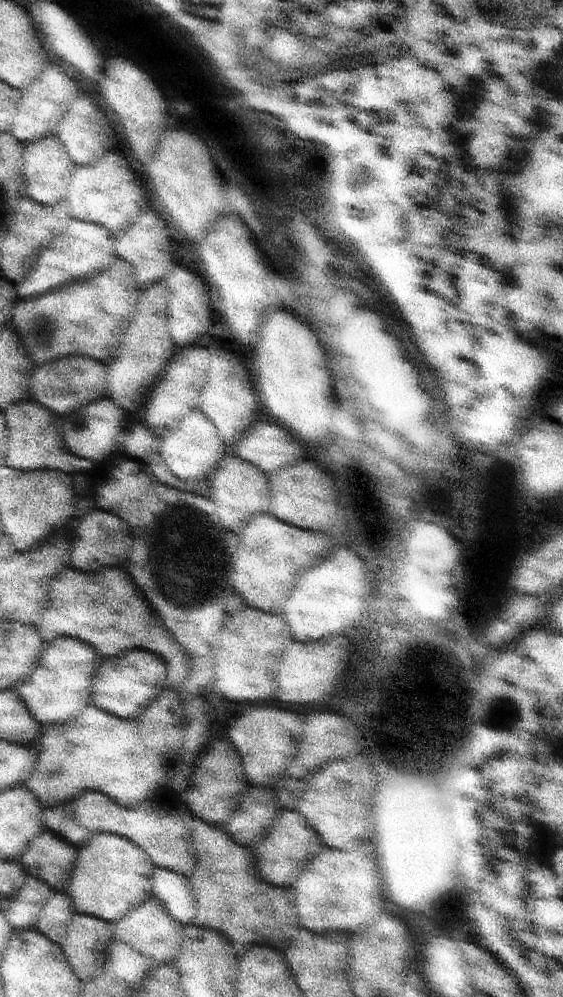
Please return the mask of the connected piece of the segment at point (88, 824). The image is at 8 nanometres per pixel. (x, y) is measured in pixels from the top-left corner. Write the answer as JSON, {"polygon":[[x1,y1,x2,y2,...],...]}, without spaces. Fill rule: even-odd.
{"polygon":[[82,792,78,798,68,802,66,806,49,806,46,809,46,826,62,839,78,847,86,846,88,840,96,834,117,834,130,838,142,850,146,850,146,858,154,867,165,867,166,870,177,871,178,874,188,874,193,877,198,870,194,842,186,837,186,826,182,826,184,806,168,806,168,814,158,814,158,810,146,810,146,806,120,806,114,799,100,792],[180,808,180,812,176,812]]}

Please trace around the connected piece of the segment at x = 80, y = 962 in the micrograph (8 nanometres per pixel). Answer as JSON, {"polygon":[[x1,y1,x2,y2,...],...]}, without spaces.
{"polygon":[[74,912,66,928,68,935,60,946,70,958,70,966,83,981,99,978,110,958,114,938,114,923,91,915]]}

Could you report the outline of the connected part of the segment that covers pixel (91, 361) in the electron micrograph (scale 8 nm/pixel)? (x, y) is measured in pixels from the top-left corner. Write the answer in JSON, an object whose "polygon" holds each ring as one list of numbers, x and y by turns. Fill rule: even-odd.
{"polygon":[[86,354,70,355,52,363,41,364,38,374,34,376,32,398,59,415,78,406,85,408,90,406,91,402,110,398,110,366,106,366,105,362,98,362,96,358,87,357]]}

